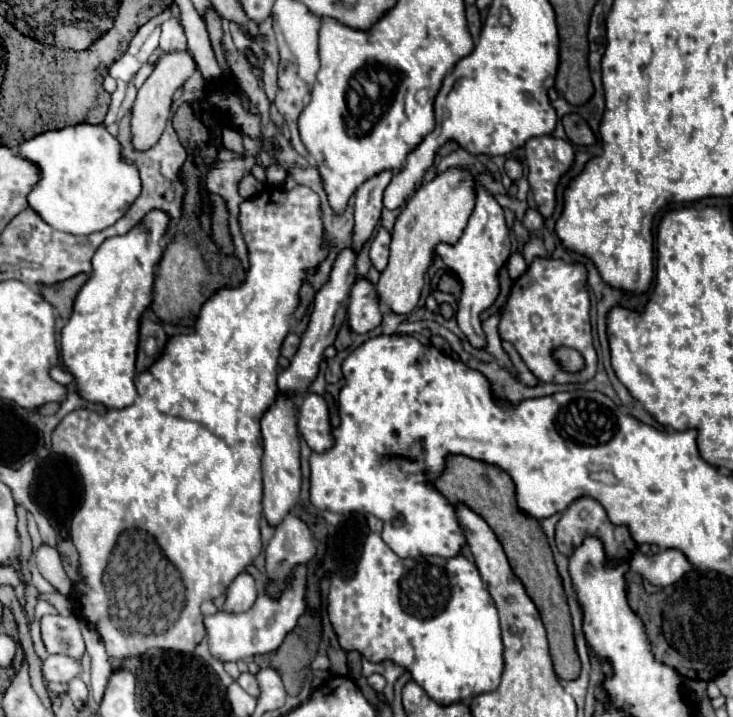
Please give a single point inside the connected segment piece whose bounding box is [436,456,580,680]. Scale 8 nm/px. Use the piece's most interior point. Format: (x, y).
(487, 490)

